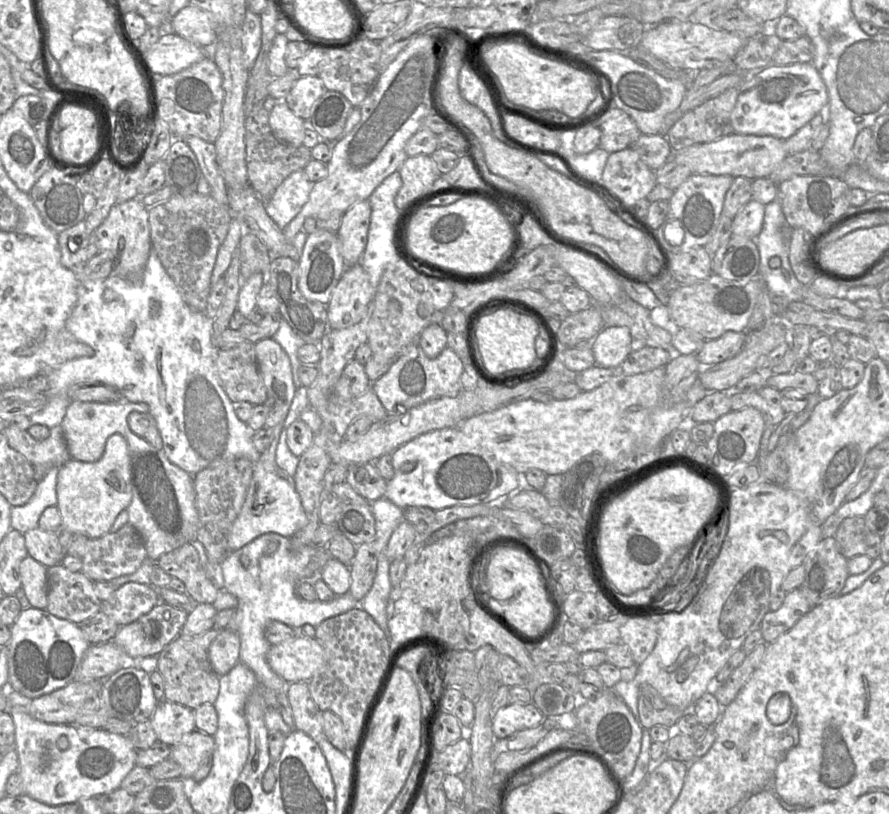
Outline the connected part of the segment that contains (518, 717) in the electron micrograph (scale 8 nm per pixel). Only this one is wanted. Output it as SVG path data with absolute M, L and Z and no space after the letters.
M531 701L509 703L493 717L493 733L496 739L506 738L519 730L539 725L545 716Z

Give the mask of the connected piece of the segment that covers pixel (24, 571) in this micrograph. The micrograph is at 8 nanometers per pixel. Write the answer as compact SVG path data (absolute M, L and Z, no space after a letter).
M27 555L20 564L21 587L33 608L46 609L47 567Z

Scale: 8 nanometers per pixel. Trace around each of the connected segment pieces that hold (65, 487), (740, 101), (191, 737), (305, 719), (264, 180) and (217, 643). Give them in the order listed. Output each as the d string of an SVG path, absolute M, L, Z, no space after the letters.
M120 434L110 436L102 457L96 462L68 460L58 469L56 489L61 529L90 539L109 533L118 514L127 509L132 499L130 455L125 438Z
M795 63L790 65L769 65L759 69L745 71L745 80L738 89L736 105L731 113L733 133L770 135L785 140L795 134L828 104L828 92L824 81L813 63Z
M194 730L170 747L168 758L180 766L181 779L184 780L192 778L205 759L212 758L215 741L213 736Z
M308 682L289 683L286 694L292 709L295 729L306 733L317 743L326 738L323 732L322 711L311 698Z
M264 107L253 110L245 121L246 165L249 185L263 199L268 200L276 188L293 172L302 170L312 159L311 149L293 147L279 140L269 125L269 112Z
M228 628L220 631L208 650L211 667L218 676L228 673L239 662L239 654L239 635Z

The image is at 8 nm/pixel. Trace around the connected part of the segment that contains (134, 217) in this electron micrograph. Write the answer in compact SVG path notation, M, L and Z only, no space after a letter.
M140 198L116 203L107 218L92 234L92 242L100 251L110 251L113 255L113 270L110 275L139 281L152 250L149 212Z

